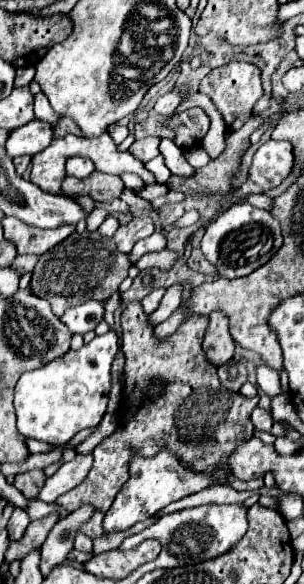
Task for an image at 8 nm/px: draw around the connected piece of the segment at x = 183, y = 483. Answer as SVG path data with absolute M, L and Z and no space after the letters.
M160 452L154 458L132 458L130 480L122 486L114 504L106 512L104 522L102 522L104 532L108 534L108 532L128 530L136 522L148 520L158 510L166 508L168 504L172 504L184 496L190 496L202 488L208 488L210 484L226 484L226 482L228 482L228 478L226 478L224 470L216 470L214 474L196 474L196 472L184 468L170 452Z

